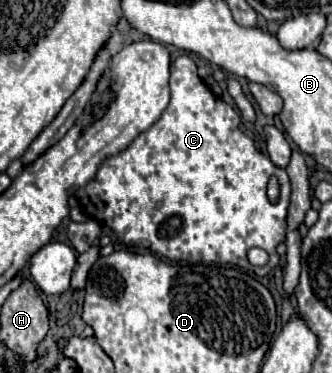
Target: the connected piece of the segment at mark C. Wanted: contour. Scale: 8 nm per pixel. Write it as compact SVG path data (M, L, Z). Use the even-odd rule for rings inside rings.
M179 56L173 62L169 88L171 100L161 118L149 130L141 132L123 152L103 160L97 176L85 188L75 192L81 208L97 222L113 228L125 244L147 248L170 261L235 264L253 270L257 276L269 274L279 262L277 244L285 240L285 216L291 194L287 172L275 170L269 156L257 150L253 140L239 130L241 116L231 104L209 90L189 56ZM271 176L277 176L279 180L277 202L267 198ZM253 246L259 246L269 254L267 266L255 268L247 262L247 250Z

